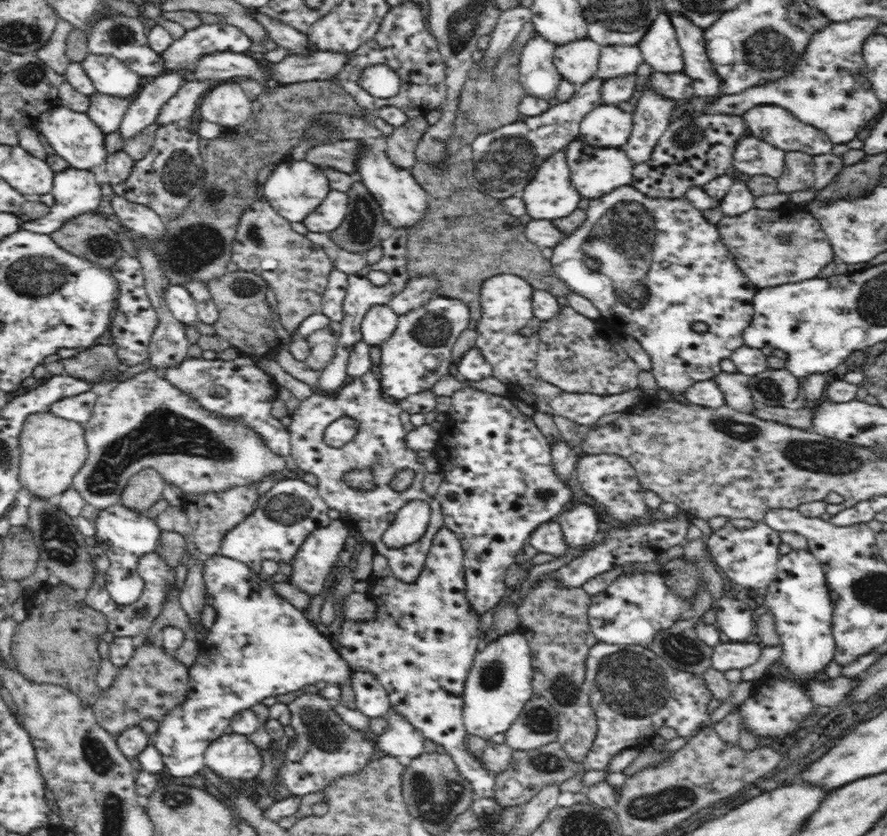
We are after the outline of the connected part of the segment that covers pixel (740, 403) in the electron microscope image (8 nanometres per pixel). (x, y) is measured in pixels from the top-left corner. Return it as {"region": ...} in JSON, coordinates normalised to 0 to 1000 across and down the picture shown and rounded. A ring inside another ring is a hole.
{"region":[[[816,445],[804,450],[803,456],[809,461],[809,464],[816,470],[816,481],[818,484],[833,490],[834,493],[846,494],[852,484],[848,476],[848,470],[843,464],[843,451],[834,445]]]}

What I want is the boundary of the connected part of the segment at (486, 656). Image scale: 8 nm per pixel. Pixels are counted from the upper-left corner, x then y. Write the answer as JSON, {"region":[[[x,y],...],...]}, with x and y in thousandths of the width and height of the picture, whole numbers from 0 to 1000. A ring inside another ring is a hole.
{"region":[[[586,752],[543,770],[523,816],[524,824],[521,825],[521,861],[526,878],[550,885],[561,876],[569,877],[584,860],[593,840],[601,835],[600,786],[596,769]]]}

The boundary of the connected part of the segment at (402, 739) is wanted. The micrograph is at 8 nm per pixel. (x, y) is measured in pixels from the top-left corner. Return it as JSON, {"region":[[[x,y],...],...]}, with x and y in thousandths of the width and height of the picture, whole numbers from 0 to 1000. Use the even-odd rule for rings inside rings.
{"region":[[[440,844],[439,849],[434,856],[437,868],[422,885],[425,888],[426,897],[440,904],[458,904],[463,908],[478,901],[479,880],[474,873],[467,872],[457,856],[443,852],[444,846]]]}

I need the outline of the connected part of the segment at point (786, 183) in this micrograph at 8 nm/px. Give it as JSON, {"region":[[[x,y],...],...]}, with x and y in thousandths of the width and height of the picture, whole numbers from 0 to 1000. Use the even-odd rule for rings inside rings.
{"region":[[[885,181],[883,208],[874,215],[876,231],[890,232],[915,225],[919,217],[917,188],[904,181]]]}

